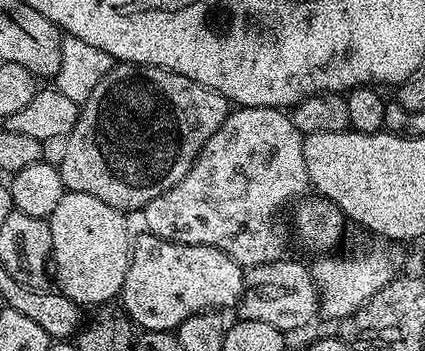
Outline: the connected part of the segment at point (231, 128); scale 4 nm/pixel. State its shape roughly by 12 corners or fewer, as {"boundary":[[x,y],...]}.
{"boundary":[[233,108],[143,228],[245,270],[310,189],[285,110]]}

